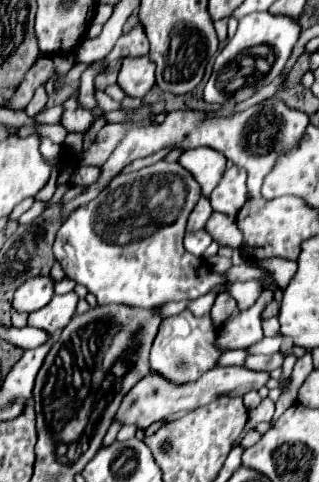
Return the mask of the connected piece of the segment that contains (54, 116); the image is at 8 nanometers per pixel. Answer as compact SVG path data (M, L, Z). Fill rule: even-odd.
M52 107L52 109L46 109L42 113L36 115L36 121L38 123L60 123L62 119L62 113L64 113L64 107Z

